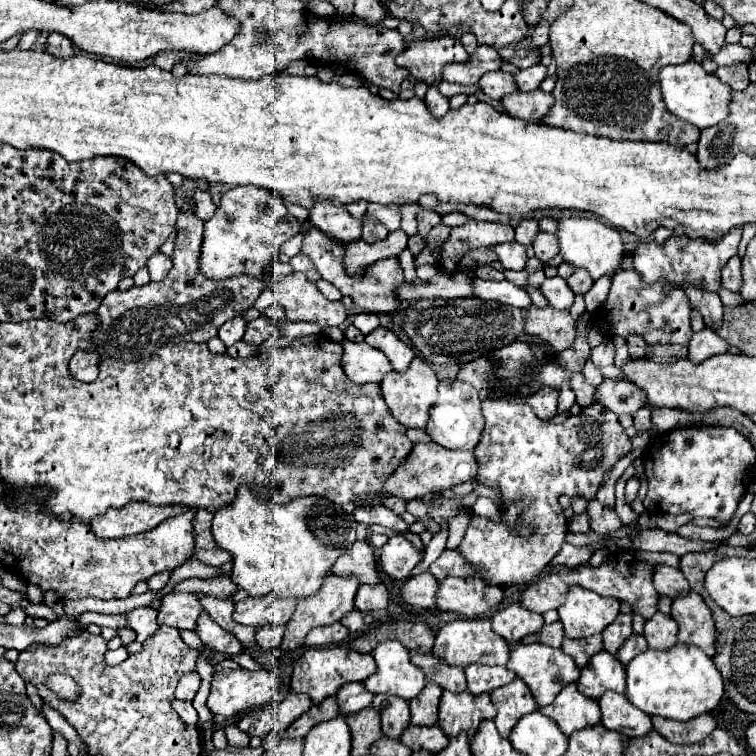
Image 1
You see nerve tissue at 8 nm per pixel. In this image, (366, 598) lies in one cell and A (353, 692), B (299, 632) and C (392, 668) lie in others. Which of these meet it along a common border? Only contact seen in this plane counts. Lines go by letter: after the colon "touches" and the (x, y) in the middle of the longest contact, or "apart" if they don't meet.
A: apart
B: touches (354, 597)
C: apart

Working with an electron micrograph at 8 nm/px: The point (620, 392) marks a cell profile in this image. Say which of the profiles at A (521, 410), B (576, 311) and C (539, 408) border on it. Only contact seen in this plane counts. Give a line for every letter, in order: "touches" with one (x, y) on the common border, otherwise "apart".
A: touches (607, 408)
B: apart
C: apart

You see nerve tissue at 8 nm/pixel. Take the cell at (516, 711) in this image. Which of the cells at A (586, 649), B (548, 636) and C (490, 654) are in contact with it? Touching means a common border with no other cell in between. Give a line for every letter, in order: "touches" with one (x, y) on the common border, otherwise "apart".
A: apart
B: apart
C: apart

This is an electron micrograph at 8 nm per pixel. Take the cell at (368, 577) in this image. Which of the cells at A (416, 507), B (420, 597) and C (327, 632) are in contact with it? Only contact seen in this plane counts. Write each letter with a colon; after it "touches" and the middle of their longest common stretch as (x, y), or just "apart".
A: apart
B: apart
C: apart

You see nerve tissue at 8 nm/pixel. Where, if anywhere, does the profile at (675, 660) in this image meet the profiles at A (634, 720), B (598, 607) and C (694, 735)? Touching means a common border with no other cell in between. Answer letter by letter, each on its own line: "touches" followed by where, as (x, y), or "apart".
A: touches (635, 706)
B: apart
C: touches (679, 720)

